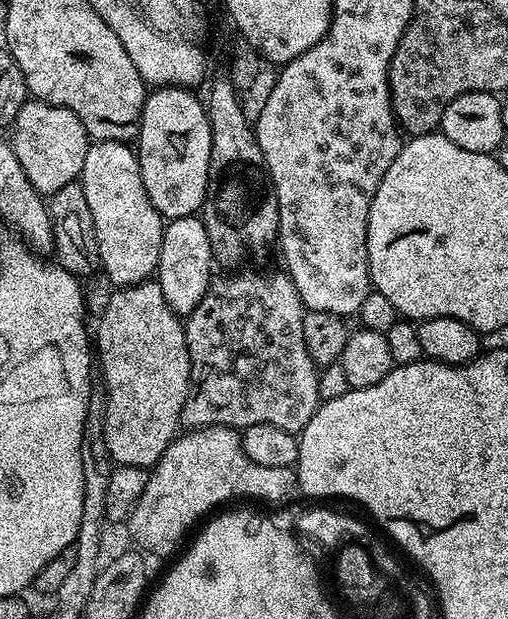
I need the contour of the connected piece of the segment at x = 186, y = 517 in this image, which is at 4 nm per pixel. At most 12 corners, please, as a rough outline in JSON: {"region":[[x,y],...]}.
{"region":[[235,427],[177,435],[129,514],[168,556],[235,496],[280,504],[295,467],[246,458]]}

